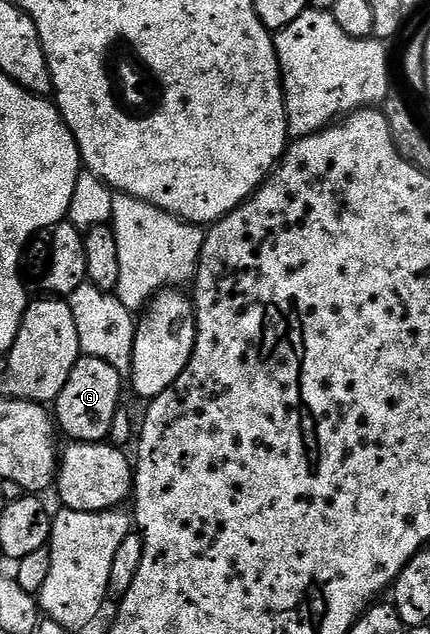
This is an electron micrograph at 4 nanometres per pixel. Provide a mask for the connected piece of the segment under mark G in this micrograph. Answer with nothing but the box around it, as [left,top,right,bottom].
[55,357,123,442]

